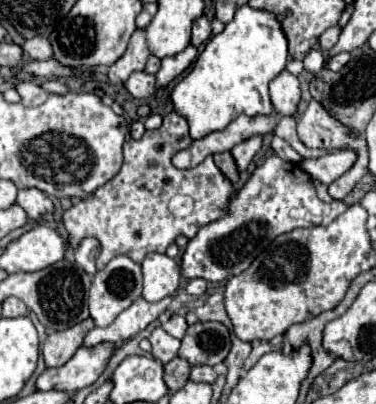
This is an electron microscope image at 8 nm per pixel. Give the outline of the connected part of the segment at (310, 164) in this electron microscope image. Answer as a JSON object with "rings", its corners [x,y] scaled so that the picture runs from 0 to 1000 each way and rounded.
{"rings":[[[902,369],[886,379],[870,379],[848,394],[806,394],[801,413],[832,438],[848,443],[864,458],[880,458],[891,443],[902,443],[912,428],[923,428],[949,399],[949,379],[939,369]]]}

